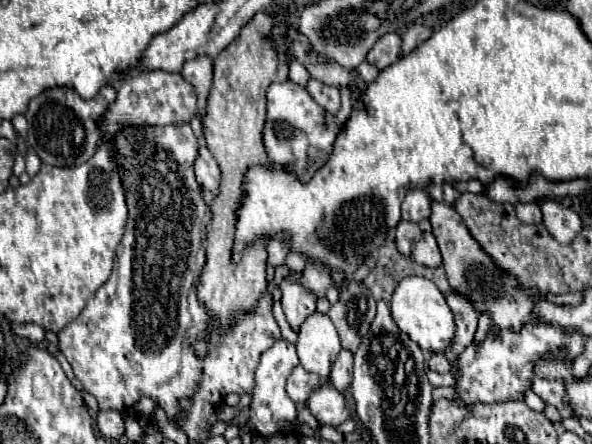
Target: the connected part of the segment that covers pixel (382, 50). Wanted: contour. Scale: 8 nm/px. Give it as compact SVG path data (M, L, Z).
M387 33L381 39L377 39L377 43L373 45L373 49L367 55L367 63L375 65L379 71L383 71L385 67L389 67L391 63L397 61L399 55L399 47L401 47L401 39L397 33Z

